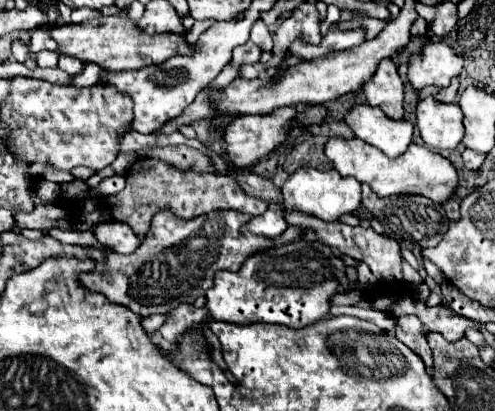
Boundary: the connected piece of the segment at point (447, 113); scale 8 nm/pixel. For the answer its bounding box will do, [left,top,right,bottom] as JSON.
[416,97,464,149]

